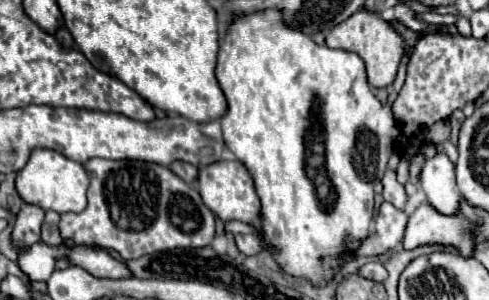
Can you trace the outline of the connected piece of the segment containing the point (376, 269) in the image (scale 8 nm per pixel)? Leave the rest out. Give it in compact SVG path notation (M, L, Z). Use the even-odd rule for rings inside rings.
M369 262L369 264L365 264L361 268L361 276L369 278L373 282L385 282L389 274L387 274L387 270L385 270L385 266L381 262Z

